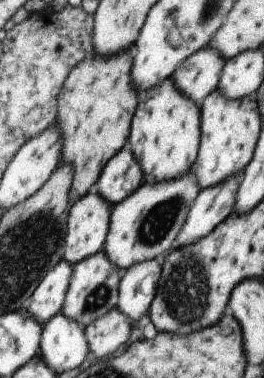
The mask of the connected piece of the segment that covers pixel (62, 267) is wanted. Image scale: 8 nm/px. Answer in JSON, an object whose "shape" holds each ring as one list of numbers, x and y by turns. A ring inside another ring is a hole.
{"shape":[[61,259,46,273,23,307,28,317,32,316,42,325,55,313,61,311,72,273,71,267,70,263]]}

